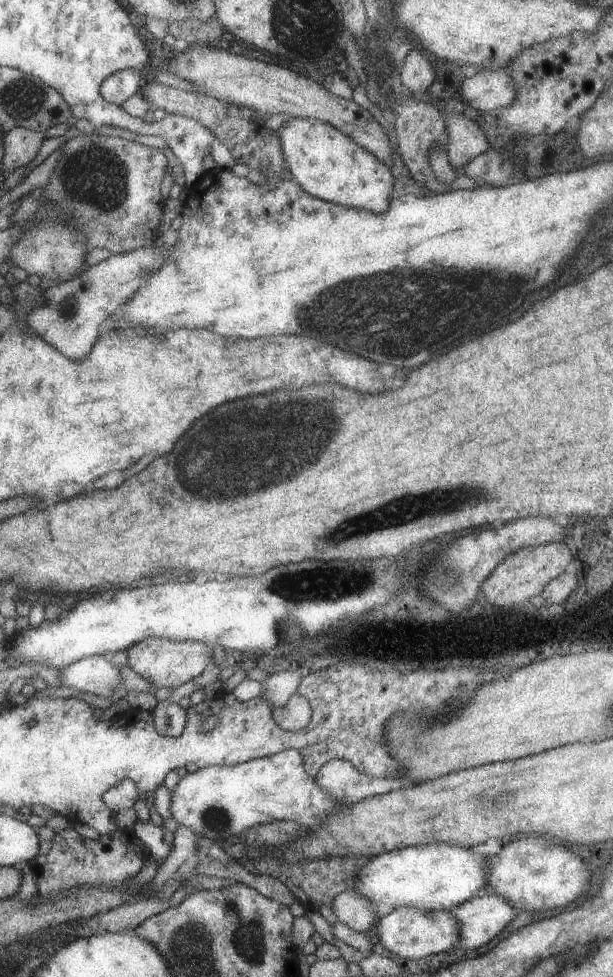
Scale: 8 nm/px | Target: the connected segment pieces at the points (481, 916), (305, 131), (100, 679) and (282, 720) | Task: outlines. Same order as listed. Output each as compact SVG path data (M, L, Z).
M481 893L452 910L460 922L460 948L476 950L488 944L494 936L518 916L518 910L502 896Z
M290 117L276 134L286 166L307 194L342 207L367 209L374 213L388 211L395 184L391 168L340 130L315 119Z
M93 655L68 664L60 671L61 686L78 692L91 692L111 700L112 690L122 687L123 678L119 667L112 664L109 657Z
M298 692L291 696L283 708L273 707L273 718L284 731L298 731L308 727L312 717L308 700Z

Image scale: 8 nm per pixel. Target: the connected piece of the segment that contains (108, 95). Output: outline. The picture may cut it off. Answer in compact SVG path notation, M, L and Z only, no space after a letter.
M128 68L108 76L100 86L100 95L111 104L125 103L142 88L140 69Z

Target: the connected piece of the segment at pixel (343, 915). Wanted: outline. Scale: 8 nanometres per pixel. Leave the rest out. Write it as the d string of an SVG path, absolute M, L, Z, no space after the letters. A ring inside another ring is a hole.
M352 889L338 894L331 907L338 921L354 931L367 933L380 920L375 905Z

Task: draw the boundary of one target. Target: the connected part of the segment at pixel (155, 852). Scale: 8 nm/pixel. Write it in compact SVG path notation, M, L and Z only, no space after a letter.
M149 820L148 823L139 822L134 824L135 839L144 843L147 857L155 858L160 864L164 863L173 852L175 834L164 827L154 826Z

